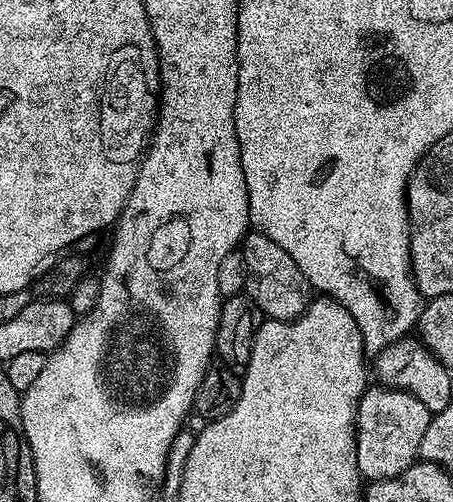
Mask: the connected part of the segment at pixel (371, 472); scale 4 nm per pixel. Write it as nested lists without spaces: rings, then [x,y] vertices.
[[[383,386],[365,387],[364,397],[360,400],[360,405],[356,407],[356,457],[358,458],[358,470],[361,477],[365,481],[385,480],[386,478],[398,478],[398,474],[402,474],[411,464],[417,463],[420,447],[422,446],[422,437],[426,435],[426,426],[430,426],[433,413],[426,410],[426,406],[422,406],[422,402],[418,402],[418,398],[414,398],[414,394],[410,390],[404,388],[385,388]]]

